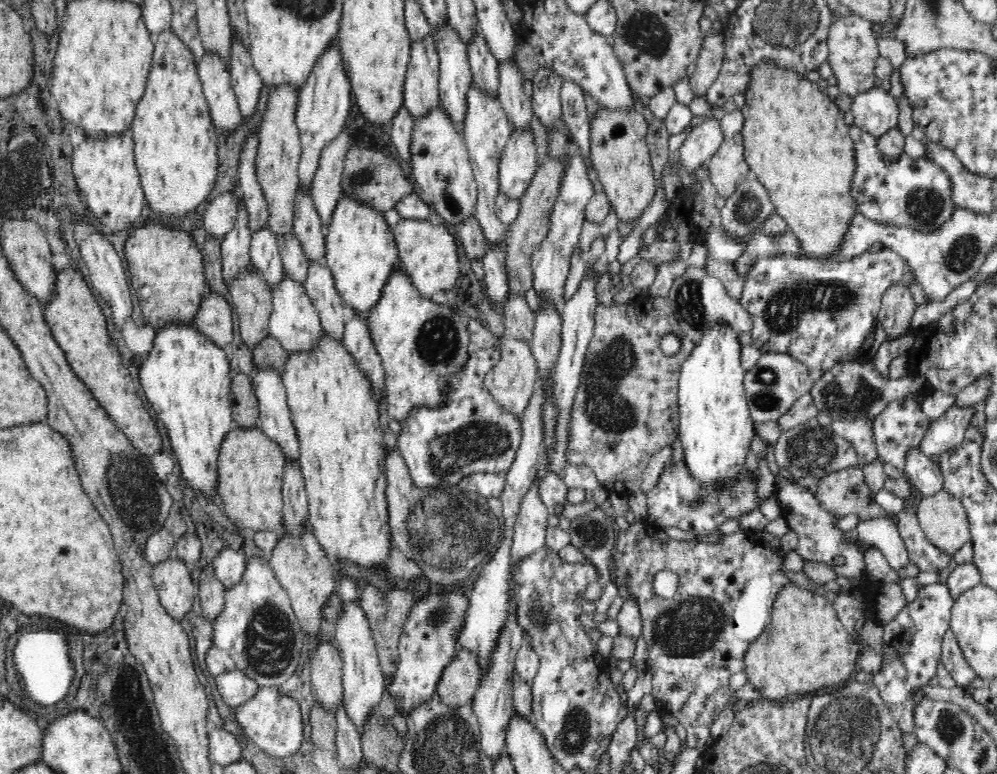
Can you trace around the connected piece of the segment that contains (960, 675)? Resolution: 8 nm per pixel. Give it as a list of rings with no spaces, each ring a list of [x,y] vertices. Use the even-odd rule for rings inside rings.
[[[949,629],[942,640],[941,662],[958,686],[964,687],[977,678],[961,652],[955,635]]]

